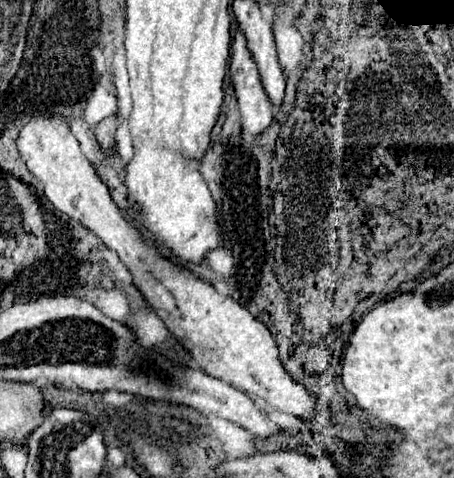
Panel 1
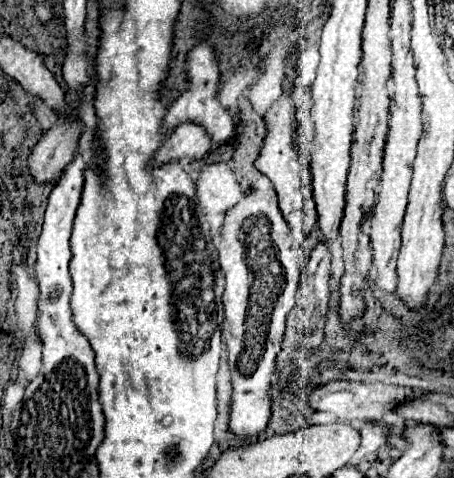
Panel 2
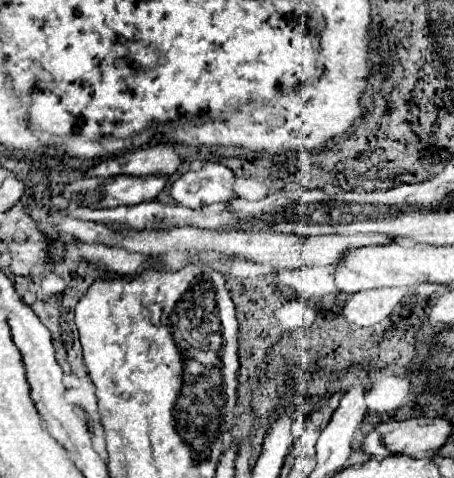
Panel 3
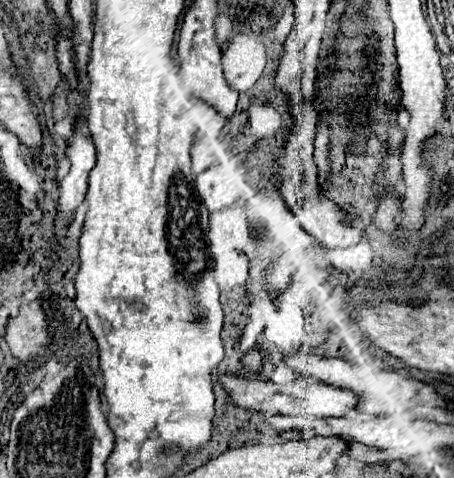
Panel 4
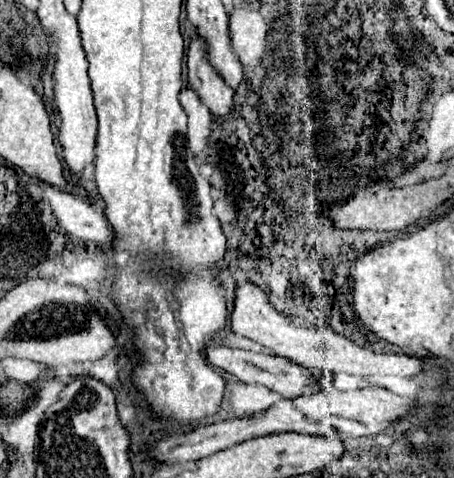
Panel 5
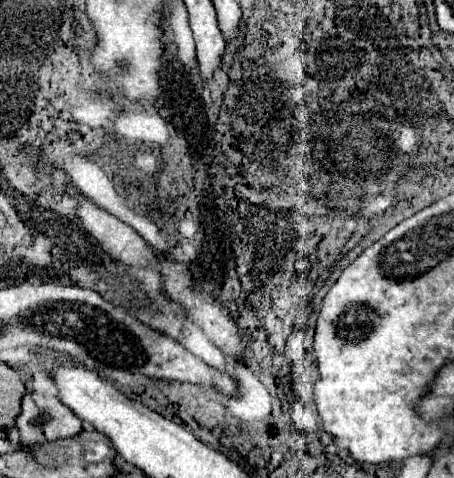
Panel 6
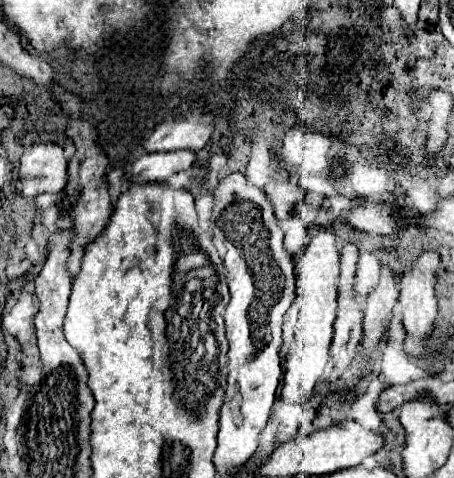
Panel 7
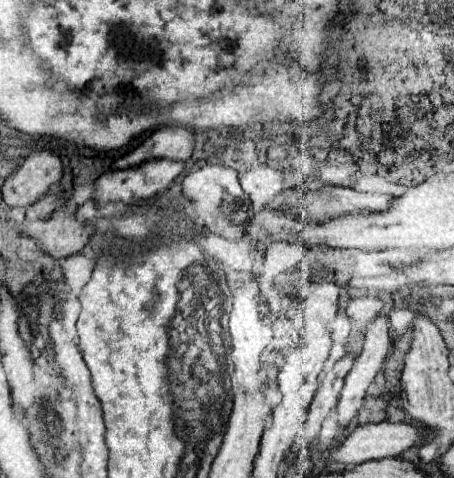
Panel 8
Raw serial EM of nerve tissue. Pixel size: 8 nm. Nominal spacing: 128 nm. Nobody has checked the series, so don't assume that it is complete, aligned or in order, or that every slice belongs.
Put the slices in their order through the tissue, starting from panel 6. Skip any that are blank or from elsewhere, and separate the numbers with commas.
6, 1, 5, 4, 2, 7, 8, 3

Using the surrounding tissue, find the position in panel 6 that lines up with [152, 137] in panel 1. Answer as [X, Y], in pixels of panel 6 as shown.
[115, 110]

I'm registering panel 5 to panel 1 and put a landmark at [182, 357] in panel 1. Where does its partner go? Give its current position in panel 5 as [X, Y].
[178, 321]

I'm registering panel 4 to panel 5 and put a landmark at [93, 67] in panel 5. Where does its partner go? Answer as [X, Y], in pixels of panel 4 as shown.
[96, 74]

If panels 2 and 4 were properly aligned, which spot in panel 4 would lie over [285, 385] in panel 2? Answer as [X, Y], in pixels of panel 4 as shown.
[289, 391]

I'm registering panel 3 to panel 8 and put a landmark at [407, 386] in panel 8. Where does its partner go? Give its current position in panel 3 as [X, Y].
[407, 386]

